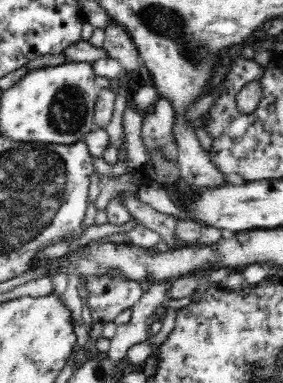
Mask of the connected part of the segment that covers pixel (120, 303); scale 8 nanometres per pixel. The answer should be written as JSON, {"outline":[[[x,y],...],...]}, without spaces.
{"outline":[[[93,278],[84,279],[89,291],[91,329],[87,345],[102,338],[102,327],[124,310],[131,309],[144,295],[140,283],[129,279]]]}

